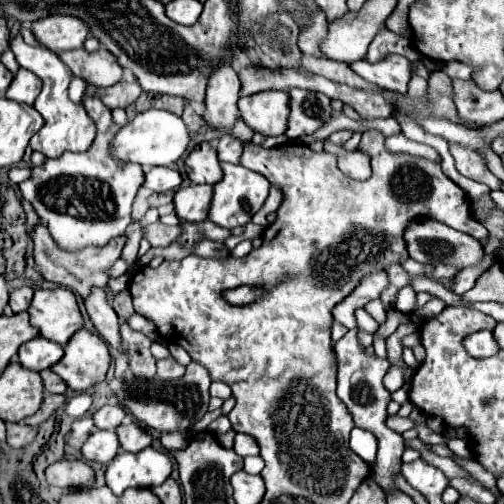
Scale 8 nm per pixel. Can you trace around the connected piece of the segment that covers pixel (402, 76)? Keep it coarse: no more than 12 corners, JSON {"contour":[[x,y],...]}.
{"contour":[[388,54],[374,64],[352,62],[366,82],[400,94],[410,80],[410,62]]}

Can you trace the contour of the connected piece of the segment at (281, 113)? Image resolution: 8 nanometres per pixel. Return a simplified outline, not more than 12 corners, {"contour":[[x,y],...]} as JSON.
{"contour":[[288,92],[238,100],[242,120],[266,136],[288,128]]}

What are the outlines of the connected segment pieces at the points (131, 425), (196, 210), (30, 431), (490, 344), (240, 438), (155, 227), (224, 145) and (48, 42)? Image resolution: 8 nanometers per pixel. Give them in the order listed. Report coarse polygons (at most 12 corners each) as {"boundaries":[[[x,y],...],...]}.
{"boundaries":[[[138,422],[116,428],[126,452],[140,452],[152,444],[152,436]],[[190,184],[174,196],[178,218],[206,220],[214,188]],[[8,424],[8,444],[24,448],[36,438],[36,428]],[[490,330],[470,334],[464,346],[474,358],[500,352]],[[236,434],[238,456],[258,456],[258,442],[248,434]],[[156,222],[145,228],[151,247],[166,248],[180,234],[180,225]],[[224,134],[218,142],[220,162],[238,164],[244,144]],[[74,16],[32,24],[38,44],[52,52],[78,50],[88,36]]]}

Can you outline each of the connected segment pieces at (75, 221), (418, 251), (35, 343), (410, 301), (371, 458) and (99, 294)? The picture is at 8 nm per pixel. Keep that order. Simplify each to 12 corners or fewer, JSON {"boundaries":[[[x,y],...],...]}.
{"boundaries":[[[98,96],[92,146],[18,184],[58,246],[106,246],[132,222],[142,166],[110,152]],[[426,218],[404,232],[410,258],[458,270],[482,260],[464,232]],[[42,336],[22,344],[18,362],[32,372],[52,368],[64,348]],[[404,286],[394,308],[410,314],[416,306],[416,292]],[[354,428],[350,448],[368,464],[376,462],[376,436]],[[92,290],[86,304],[98,334],[118,352],[128,352],[118,314],[104,290]]]}

